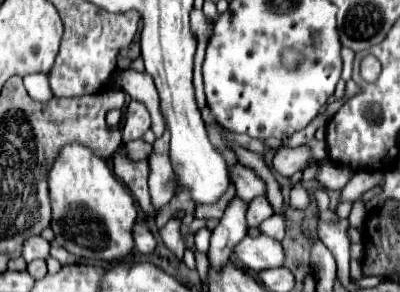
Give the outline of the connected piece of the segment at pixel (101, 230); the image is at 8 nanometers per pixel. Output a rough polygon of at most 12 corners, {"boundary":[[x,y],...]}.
{"boundary":[[68,144],[48,174],[52,230],[120,262],[138,210],[106,160]]}

